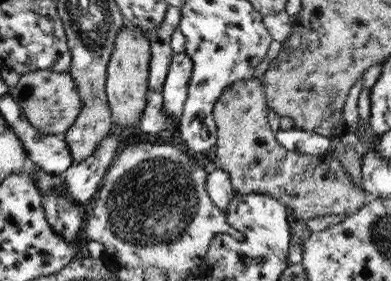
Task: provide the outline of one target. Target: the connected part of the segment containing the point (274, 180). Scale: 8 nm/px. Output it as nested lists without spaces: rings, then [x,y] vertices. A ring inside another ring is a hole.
[[[258,77],[237,81],[234,85],[231,85],[226,91],[223,92],[223,96],[220,97],[214,106],[213,118],[215,124],[217,125],[217,144],[215,154],[218,163],[220,163],[219,169],[224,170],[229,175],[232,187],[236,193],[263,193],[264,195],[274,197],[280,200],[287,207],[289,213],[292,213],[292,215],[295,215],[297,218],[302,220],[310,220],[318,217],[322,219],[324,216],[332,215],[351,215],[370,200],[367,191],[361,191],[360,187],[352,180],[351,175],[344,169],[341,161],[330,151],[326,151],[320,155],[306,155],[284,149],[284,146],[280,145],[279,142],[276,141],[275,132],[273,132],[272,128],[269,126],[267,116],[270,114],[271,112],[265,98],[263,85]]]

